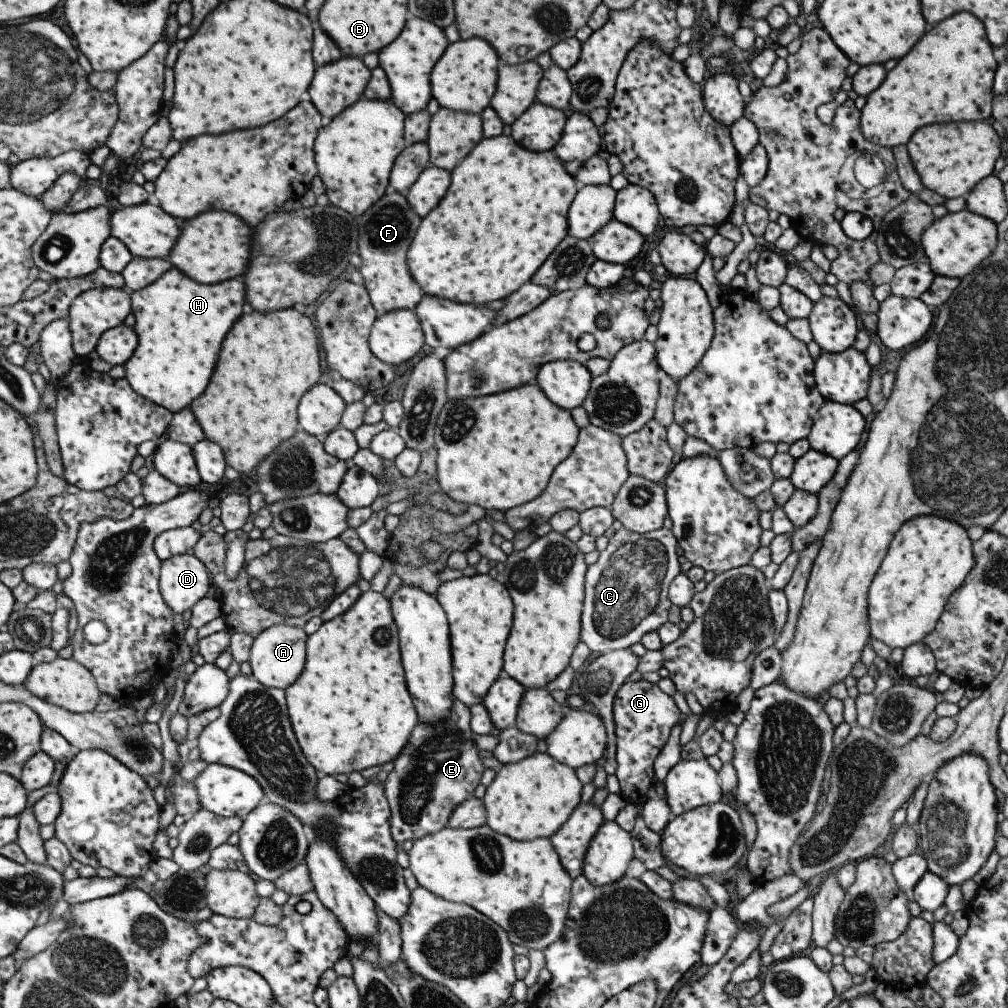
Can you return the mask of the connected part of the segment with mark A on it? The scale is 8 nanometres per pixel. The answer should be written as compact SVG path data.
M271 625L259 633L253 640L248 654L248 663L253 674L263 686L273 689L287 689L296 681L303 670L306 650L306 638L302 627L291 625Z

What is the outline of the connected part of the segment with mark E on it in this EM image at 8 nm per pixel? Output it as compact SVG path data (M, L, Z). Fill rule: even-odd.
M455 698L445 719L434 725L418 722L413 727L383 783L390 808L390 835L396 844L414 841L447 827L453 809L473 796L484 768L471 733L469 707Z

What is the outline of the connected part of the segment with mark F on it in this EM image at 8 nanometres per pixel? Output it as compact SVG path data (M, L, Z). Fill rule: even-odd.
M391 190L360 214L360 218L356 232L357 254L361 258L359 272L376 315L381 316L389 311L413 311L423 292L409 274L406 252L420 218L411 210L404 196Z

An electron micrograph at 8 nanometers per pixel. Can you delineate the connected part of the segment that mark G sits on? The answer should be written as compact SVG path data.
M639 679L624 682L617 689L612 702L612 719L618 794L625 803L641 806L646 801L649 787L655 782L653 761L664 747L671 727L681 721L681 711L672 697L663 693L656 684Z

